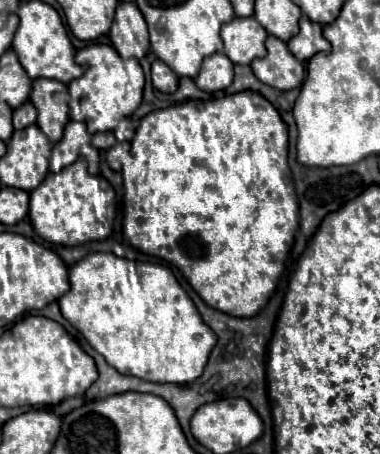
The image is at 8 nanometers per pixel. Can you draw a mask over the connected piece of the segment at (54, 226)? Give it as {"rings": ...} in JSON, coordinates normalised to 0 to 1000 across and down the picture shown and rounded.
{"rings":[[[208,344],[161,379],[129,379],[124,392],[76,423],[76,480],[92,511],[139,537],[197,542],[239,529],[276,529],[303,485],[303,423],[271,388],[239,388],[229,357]]]}

